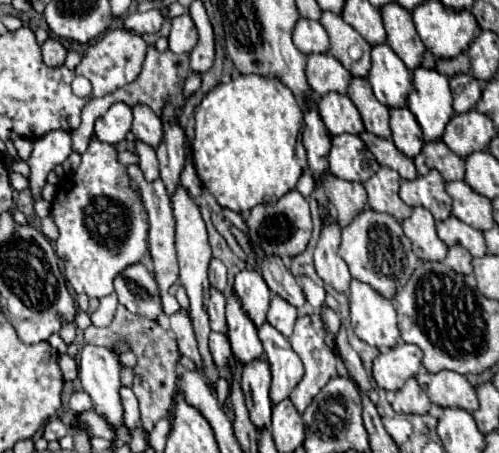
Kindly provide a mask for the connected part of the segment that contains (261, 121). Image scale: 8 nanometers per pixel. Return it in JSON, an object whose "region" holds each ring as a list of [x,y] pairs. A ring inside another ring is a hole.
{"region":[[[248,74],[212,88],[196,108],[192,138],[194,166],[204,188],[222,208],[234,212],[248,212],[258,204],[276,204],[284,194],[296,188],[300,174],[308,165],[302,135],[298,135],[302,122],[302,108],[296,96],[280,80]]]}

